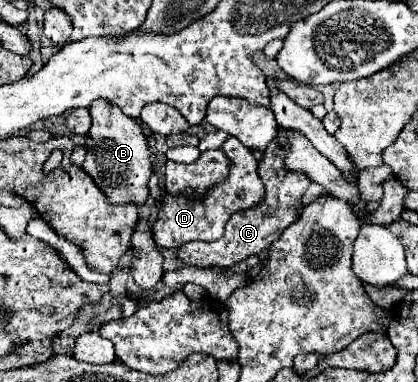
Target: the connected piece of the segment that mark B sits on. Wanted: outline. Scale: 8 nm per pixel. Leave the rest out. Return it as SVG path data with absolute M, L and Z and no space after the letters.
M94 100L90 106L92 126L86 134L86 160L82 168L94 178L112 204L144 204L148 198L148 178L152 174L148 142L136 120L130 120L116 104Z

